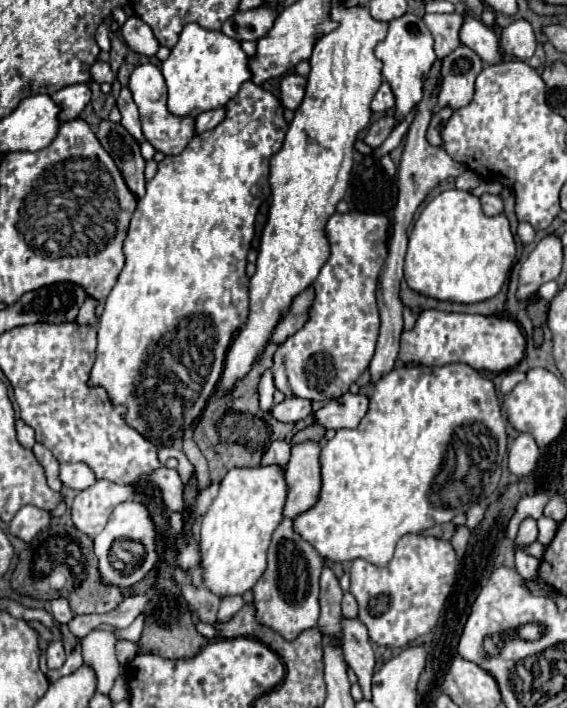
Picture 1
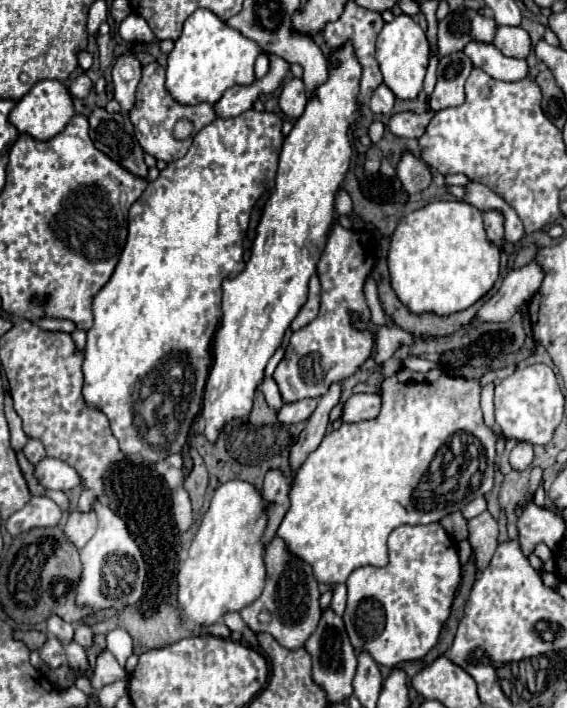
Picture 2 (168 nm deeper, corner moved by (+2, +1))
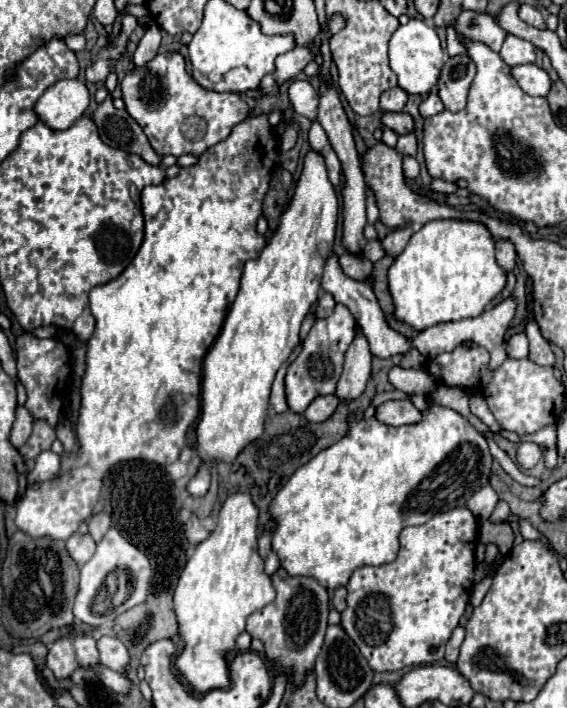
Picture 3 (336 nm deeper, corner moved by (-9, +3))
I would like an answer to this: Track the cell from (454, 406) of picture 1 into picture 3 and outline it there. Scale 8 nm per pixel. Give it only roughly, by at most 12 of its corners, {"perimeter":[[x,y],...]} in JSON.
{"perimeter":[[430,405],[354,421],[270,501],[272,551],[326,589],[488,485]]}

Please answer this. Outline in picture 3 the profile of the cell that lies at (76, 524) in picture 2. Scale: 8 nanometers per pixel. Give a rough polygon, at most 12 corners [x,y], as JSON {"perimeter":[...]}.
{"perimeter":[[90,535],[66,541],[70,557],[82,567],[96,549]]}

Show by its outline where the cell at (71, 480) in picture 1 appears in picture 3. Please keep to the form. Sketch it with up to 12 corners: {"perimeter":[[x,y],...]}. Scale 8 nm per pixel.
{"perimeter":[[52,451],[36,457],[28,473],[32,483],[52,479],[60,471],[60,457]]}

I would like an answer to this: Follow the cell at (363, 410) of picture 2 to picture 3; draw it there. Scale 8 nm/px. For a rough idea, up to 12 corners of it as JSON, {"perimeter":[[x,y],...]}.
{"perimeter":[[386,401],[376,419],[400,427],[422,421],[410,401]]}

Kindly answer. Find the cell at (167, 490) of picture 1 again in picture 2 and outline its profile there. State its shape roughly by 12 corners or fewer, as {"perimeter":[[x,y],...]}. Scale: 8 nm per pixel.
{"perimeter":[[179,485],[173,491],[173,517],[179,531],[187,531],[191,519],[189,495]]}

